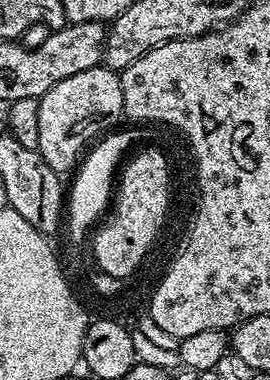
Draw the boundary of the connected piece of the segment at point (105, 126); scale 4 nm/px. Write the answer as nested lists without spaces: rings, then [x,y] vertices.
[[[99,64],[87,71],[79,71],[79,75],[70,75],[63,79],[63,83],[55,83],[51,91],[39,98],[39,143],[36,150],[47,163],[47,167],[51,167],[51,171],[58,175],[72,174],[78,168],[87,146],[96,142],[106,131],[112,130],[117,125],[116,121],[122,120],[124,112],[123,87],[118,70],[107,69],[104,64]]]

